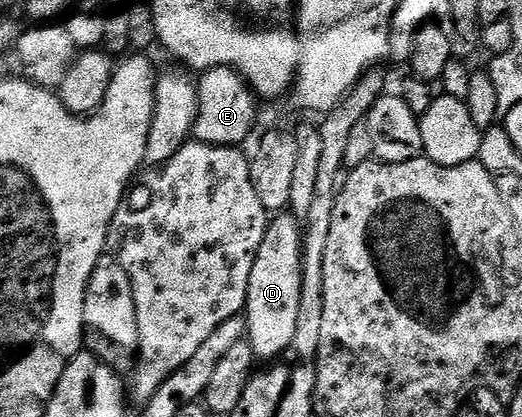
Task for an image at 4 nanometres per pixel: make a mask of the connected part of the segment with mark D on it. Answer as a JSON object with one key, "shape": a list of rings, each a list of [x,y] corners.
{"shape":[[[279,213],[268,222],[261,249],[255,254],[253,273],[249,273],[245,339],[251,344],[256,360],[275,361],[293,339],[301,300],[304,238],[300,220],[290,213]]]}

